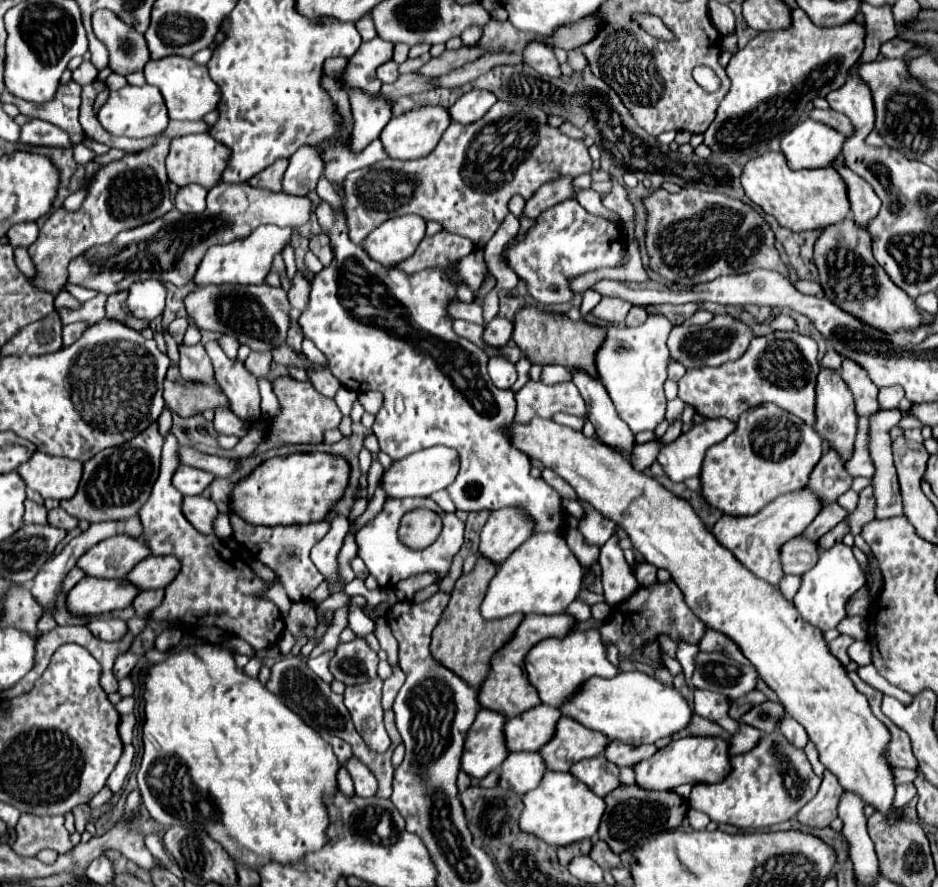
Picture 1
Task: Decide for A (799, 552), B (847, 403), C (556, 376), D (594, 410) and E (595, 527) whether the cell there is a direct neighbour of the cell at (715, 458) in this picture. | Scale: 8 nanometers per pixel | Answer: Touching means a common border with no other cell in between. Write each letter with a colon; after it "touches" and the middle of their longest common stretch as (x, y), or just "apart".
A: apart
B: touches (819, 434)
C: apart
D: apart
E: apart

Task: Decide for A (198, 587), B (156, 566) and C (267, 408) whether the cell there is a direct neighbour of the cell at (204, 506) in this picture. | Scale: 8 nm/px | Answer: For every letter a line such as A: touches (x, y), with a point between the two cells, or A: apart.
A: touches (190, 522)
B: apart
C: apart

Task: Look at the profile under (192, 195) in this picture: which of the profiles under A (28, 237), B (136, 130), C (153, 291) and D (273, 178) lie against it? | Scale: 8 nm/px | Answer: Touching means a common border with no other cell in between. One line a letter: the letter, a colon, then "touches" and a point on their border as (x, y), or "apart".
A: apart
B: apart
C: apart
D: apart

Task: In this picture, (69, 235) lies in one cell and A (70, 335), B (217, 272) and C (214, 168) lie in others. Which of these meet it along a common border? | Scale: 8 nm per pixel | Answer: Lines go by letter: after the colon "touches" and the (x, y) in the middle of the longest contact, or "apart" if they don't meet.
A: apart
B: apart
C: touches (165, 159)

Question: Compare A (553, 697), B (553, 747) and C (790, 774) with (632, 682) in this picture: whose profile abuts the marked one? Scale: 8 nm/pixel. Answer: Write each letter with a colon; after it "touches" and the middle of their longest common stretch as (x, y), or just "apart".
A: touches (588, 680)
B: touches (586, 726)
C: apart

